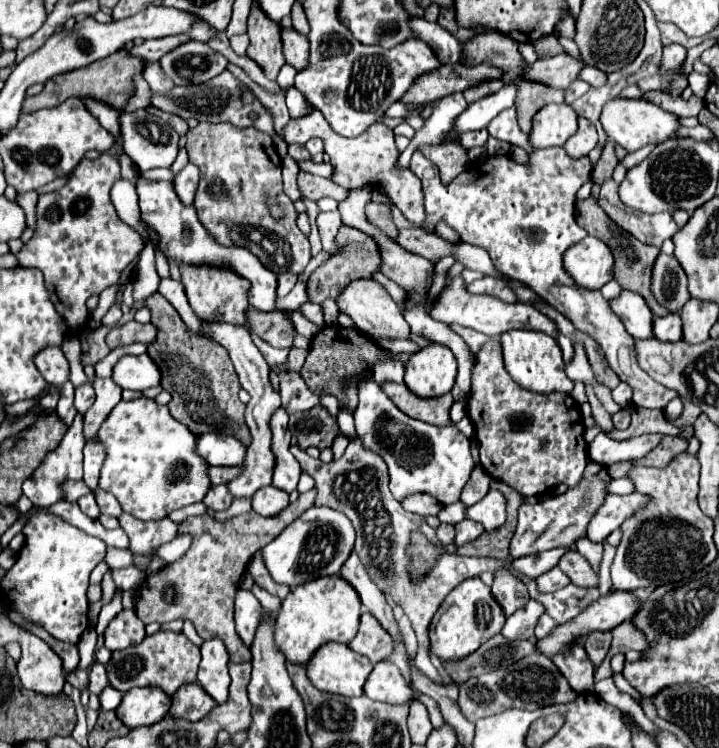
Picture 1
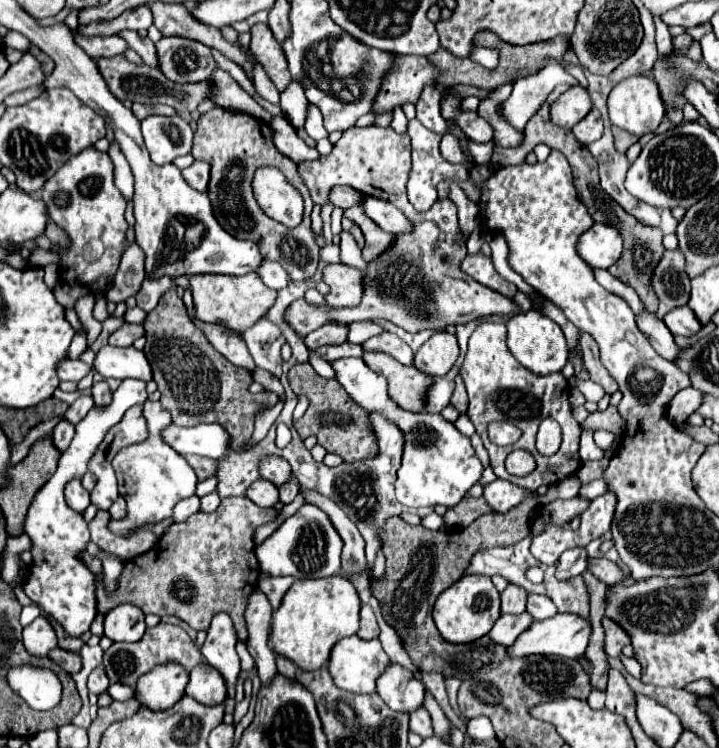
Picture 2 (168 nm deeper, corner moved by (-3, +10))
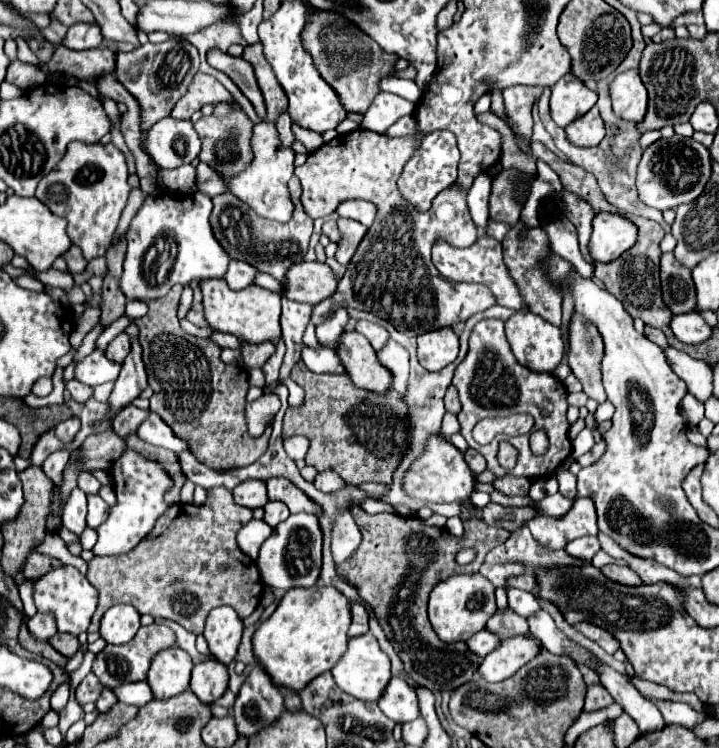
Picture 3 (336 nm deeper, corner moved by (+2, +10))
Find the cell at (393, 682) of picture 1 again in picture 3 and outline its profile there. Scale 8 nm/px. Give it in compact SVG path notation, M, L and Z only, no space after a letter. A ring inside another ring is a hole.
M390 678L386 690L378 700L378 706L388 718L392 718L398 724L410 722L420 714L418 696L402 678Z

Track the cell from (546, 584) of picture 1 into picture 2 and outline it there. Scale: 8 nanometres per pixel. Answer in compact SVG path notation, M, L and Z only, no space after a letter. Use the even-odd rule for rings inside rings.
M571 548L561 554L561 558L557 562L555 576L561 580L575 578L575 576L583 574L585 568L587 568L587 550L585 548Z

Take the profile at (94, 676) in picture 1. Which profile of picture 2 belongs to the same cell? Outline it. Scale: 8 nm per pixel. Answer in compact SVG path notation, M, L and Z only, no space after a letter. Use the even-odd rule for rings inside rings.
M103 666L95 668L95 670L89 674L87 688L89 688L91 694L97 694L97 696L103 694L103 692L107 692L107 688L109 688L109 678L105 676L105 668L103 668Z

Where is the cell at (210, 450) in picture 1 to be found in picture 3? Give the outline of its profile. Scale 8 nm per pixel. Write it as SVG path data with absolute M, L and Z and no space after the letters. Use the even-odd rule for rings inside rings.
M150 412L150 416L144 420L144 424L138 428L138 436L148 442L148 444L154 444L154 446L160 446L160 448L168 448L168 450L174 450L174 452L186 452L190 450L190 444L188 440L182 440L178 438L168 426L164 420L160 420L158 414Z

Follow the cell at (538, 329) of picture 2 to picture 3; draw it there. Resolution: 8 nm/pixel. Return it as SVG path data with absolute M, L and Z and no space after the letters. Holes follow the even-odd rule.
M516 312L506 320L506 338L510 342L510 348L516 356L516 360L536 372L552 372L560 360L564 358L564 342L560 328L552 326L544 318L532 314L532 312Z

